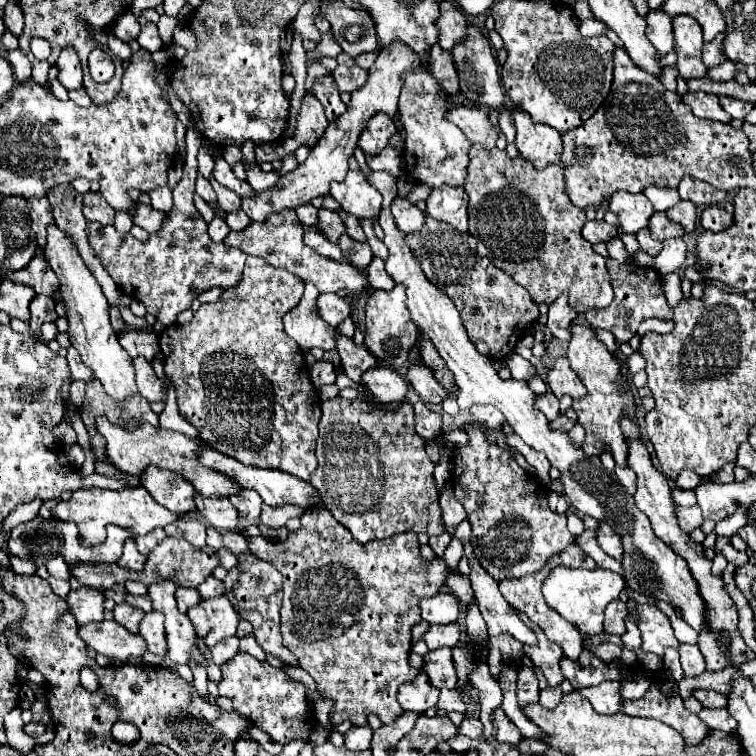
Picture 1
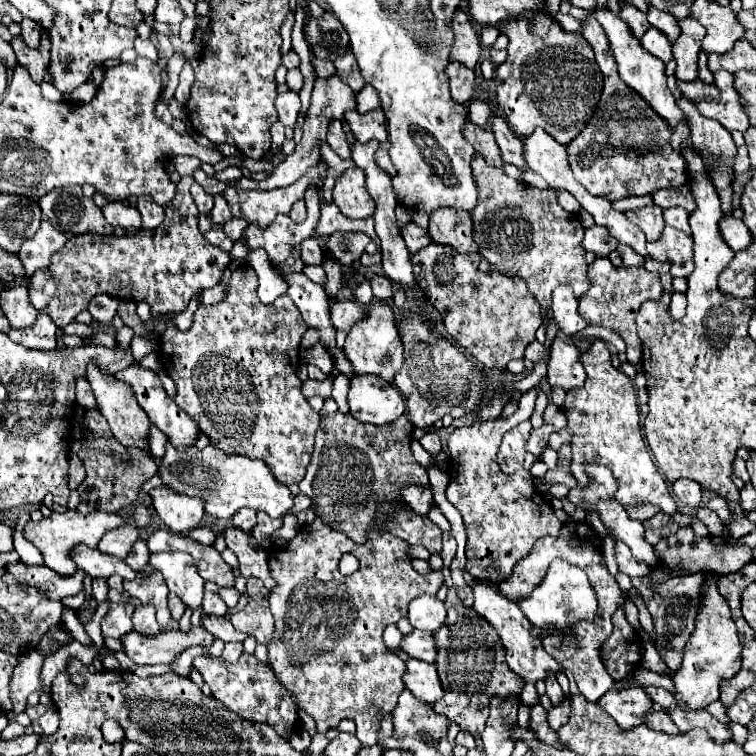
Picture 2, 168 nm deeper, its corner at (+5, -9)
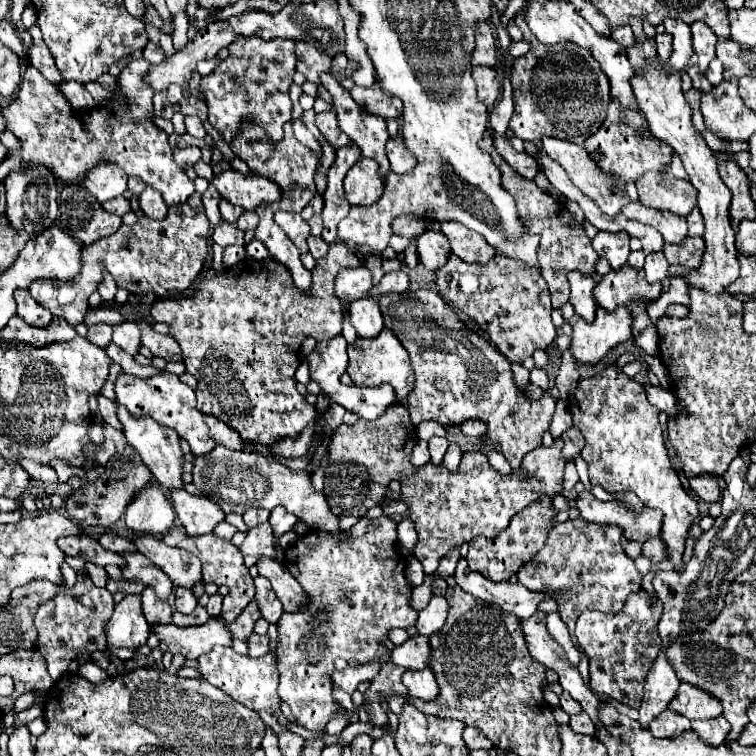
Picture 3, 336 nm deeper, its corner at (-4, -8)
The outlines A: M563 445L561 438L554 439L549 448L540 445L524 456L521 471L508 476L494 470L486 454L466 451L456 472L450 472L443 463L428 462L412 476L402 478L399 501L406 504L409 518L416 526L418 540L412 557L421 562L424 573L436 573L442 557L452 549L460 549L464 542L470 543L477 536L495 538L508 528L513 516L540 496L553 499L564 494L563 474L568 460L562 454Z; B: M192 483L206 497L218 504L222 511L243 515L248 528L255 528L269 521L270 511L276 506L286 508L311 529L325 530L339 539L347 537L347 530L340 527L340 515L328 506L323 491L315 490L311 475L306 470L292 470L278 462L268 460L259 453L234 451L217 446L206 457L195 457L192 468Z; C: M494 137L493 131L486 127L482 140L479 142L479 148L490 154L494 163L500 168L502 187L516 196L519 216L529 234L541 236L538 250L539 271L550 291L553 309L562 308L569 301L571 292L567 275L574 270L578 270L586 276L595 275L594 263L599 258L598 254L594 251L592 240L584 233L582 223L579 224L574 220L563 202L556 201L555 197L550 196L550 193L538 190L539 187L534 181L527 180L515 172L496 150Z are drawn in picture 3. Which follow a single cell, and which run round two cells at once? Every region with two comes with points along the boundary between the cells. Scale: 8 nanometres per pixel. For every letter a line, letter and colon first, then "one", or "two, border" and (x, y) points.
A: one
B: two, border (269, 511), (265, 508), (254, 506), (243, 515)
C: one

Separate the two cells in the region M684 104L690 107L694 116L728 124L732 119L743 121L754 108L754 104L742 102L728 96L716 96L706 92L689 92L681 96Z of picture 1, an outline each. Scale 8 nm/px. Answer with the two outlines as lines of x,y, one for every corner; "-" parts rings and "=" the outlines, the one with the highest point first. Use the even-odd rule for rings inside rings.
688,91
681,96
681,100
690,107
692,114
700,119
714,120
724,124
732,122
733,118
720,106
719,96
706,94
706,92
=
719,96
719,103
723,111
727,112
727,115
740,121
743,121
745,116
754,108
754,104
742,102
742,100
728,96

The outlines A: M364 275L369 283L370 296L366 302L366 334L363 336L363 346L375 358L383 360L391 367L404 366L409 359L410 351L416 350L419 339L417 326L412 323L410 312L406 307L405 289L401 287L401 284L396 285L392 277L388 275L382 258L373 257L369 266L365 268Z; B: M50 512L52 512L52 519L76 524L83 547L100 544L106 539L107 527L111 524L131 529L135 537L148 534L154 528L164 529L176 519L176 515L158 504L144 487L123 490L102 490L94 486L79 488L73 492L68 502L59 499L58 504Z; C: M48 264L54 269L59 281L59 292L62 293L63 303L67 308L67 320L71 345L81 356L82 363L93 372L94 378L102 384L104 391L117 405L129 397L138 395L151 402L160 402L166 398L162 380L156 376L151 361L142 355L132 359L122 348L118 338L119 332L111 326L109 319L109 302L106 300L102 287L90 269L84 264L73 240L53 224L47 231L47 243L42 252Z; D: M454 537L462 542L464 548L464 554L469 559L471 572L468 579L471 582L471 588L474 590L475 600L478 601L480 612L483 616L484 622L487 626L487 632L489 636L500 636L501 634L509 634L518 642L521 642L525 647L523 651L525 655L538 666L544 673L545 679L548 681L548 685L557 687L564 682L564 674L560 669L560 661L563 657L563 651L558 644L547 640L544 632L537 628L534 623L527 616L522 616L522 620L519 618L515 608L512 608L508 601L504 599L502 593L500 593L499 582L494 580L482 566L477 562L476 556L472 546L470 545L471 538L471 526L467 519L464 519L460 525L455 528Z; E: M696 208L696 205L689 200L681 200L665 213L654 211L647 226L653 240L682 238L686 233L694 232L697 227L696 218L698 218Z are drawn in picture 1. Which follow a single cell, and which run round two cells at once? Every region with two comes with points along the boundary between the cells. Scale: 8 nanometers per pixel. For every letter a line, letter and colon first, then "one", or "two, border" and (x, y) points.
A: two, border (396, 285), (389, 290), (370, 290)
B: one
C: two, border (133, 359), (134, 379), (139, 392)
D: two, border (521, 620), (532, 629), (537, 639), (537, 643), (533, 646), (530, 644), (524, 645)
E: two, border (665, 212), (676, 221), (687, 232)

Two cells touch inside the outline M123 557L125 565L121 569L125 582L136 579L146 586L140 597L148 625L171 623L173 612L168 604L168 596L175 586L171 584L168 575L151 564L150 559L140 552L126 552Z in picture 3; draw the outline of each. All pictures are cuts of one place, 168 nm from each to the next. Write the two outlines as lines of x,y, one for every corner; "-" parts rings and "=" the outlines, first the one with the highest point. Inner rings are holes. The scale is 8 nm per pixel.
126,552
123,557
125,565
121,569
125,582
136,579
146,587
153,588
158,599
168,601
168,596
172,594
175,586
163,570
151,564
150,559
140,552
=
144,587
141,594
141,607
148,625
168,624
172,621
172,608
167,600
158,599
151,587

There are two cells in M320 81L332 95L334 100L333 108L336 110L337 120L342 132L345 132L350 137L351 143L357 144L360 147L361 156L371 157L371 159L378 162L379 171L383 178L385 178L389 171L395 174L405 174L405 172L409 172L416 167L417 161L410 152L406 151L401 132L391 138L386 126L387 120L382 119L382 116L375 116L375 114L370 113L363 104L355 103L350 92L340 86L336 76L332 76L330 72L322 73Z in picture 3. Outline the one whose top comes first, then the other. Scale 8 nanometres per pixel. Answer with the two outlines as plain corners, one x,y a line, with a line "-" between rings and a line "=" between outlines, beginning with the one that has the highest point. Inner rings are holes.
325,72
320,75
320,81
326,90
330,92
333,98
333,108
335,108
339,127
342,132
345,132
350,137
353,144
357,144
361,150
361,156
376,160
379,165
379,171
382,177
390,171
390,164
386,153
386,144
390,141
390,134
388,134
387,120
382,119
382,116
375,116
375,114
367,111
363,104
355,103
354,98
348,90
340,86
340,82
336,80
336,76
332,76
330,72
=
401,132
390,138
386,144
386,153
390,164
390,171
395,174
405,174
414,169
417,165
415,157
406,151
405,143

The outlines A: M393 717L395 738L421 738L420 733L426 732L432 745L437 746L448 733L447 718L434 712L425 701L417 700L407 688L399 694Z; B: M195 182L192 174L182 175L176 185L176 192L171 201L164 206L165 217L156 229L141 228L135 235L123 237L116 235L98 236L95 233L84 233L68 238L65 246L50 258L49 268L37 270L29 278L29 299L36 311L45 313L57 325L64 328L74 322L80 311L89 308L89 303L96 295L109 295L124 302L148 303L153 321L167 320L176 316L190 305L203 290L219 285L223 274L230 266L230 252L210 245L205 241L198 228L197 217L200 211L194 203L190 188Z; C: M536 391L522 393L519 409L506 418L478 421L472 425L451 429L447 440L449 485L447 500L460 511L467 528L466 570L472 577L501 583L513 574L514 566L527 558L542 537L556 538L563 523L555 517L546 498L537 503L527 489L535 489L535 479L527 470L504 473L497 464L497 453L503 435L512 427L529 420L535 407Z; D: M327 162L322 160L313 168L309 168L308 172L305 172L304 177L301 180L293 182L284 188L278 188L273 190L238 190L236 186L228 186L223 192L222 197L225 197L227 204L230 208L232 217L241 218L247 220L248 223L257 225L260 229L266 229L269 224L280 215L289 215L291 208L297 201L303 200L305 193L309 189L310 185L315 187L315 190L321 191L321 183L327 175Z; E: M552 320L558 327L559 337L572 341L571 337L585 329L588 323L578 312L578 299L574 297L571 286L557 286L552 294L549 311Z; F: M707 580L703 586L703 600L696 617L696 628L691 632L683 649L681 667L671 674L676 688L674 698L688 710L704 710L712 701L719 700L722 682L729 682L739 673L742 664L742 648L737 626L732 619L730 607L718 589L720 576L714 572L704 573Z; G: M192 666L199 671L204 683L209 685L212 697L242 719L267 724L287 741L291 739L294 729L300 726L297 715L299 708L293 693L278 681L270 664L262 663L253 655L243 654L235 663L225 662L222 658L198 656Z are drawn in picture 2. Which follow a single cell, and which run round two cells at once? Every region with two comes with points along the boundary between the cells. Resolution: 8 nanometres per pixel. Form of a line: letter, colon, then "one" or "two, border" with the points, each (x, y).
A: one
B: one
C: one
D: one
E: one
F: one
G: one

